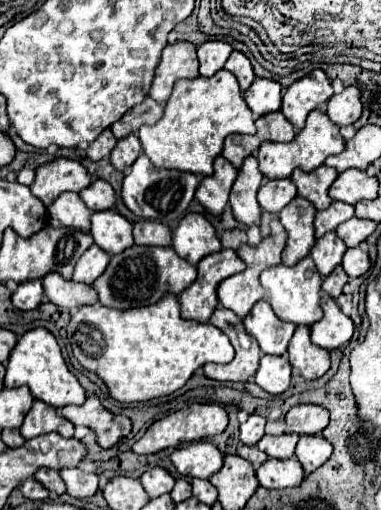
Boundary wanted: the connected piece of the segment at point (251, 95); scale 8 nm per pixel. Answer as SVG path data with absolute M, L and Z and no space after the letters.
M256 78L254 86L250 86L244 92L246 104L252 110L252 114L256 118L270 114L270 112L278 112L282 106L282 86L274 80L266 80L266 78Z

